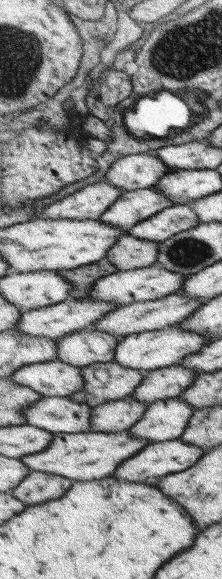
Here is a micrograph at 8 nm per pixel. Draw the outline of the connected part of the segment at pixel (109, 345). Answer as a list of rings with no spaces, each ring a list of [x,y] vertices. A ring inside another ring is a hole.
[[[96,328],[78,330],[57,342],[57,359],[81,368],[96,362],[110,362],[119,342],[118,337]]]

